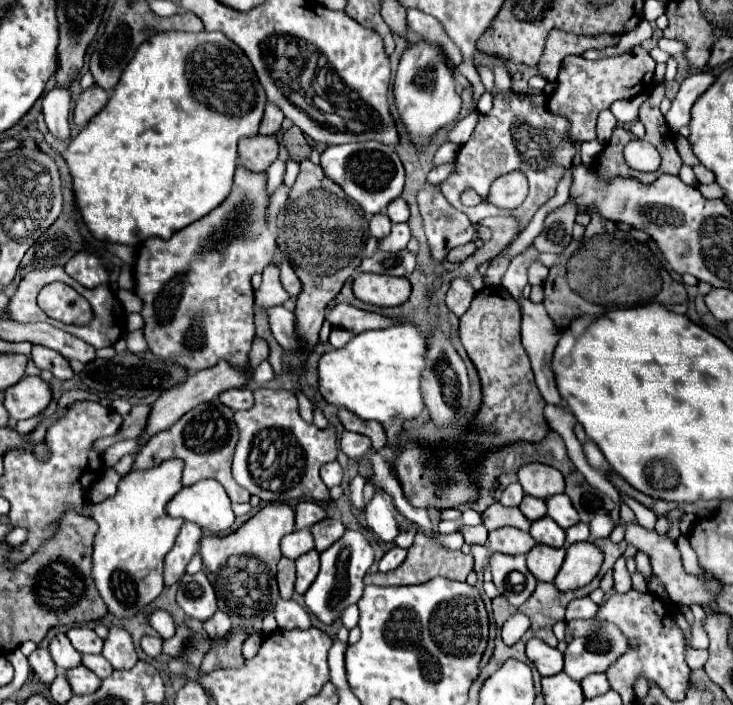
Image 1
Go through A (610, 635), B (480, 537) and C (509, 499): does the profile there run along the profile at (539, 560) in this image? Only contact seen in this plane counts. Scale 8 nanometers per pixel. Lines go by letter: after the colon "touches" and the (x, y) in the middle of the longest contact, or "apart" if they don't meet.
A: apart
B: apart
C: apart

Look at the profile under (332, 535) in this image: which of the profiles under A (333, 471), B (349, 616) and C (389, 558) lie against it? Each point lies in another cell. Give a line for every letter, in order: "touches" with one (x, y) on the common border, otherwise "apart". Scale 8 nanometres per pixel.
A: apart
B: apart
C: apart

